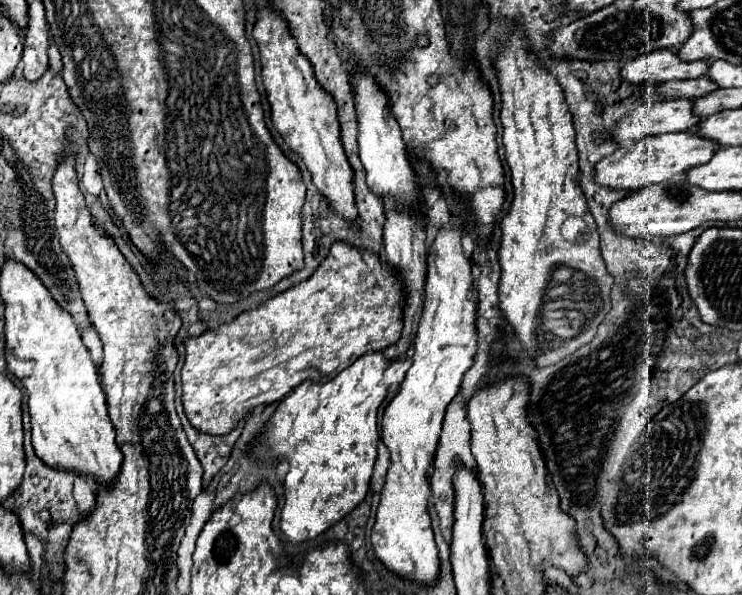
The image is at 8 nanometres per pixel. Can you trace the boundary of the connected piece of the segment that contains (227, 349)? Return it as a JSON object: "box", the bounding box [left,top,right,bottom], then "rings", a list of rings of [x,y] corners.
{"box":[181,241,405,435],"rings":[[[337,241],[333,243],[329,255],[325,257],[325,261],[317,267],[317,271],[303,283],[275,295],[273,299],[269,299],[267,303],[263,303],[263,307],[255,309],[255,311],[247,311],[239,317],[235,317],[231,323],[223,323],[219,325],[219,329],[215,331],[205,331],[203,335],[199,337],[191,337],[191,339],[185,339],[185,365],[183,365],[183,373],[181,373],[181,379],[183,379],[183,409],[185,409],[185,415],[187,419],[191,421],[191,425],[201,431],[201,433],[207,433],[207,435],[225,435],[229,431],[233,431],[233,427],[237,427],[237,423],[255,407],[259,405],[271,405],[271,403],[277,403],[281,399],[285,399],[297,385],[301,385],[303,381],[327,381],[331,377],[335,377],[339,371],[343,371],[345,367],[349,367],[351,363],[355,363],[361,355],[369,353],[369,351],[383,351],[391,345],[395,345],[399,339],[401,339],[401,331],[403,331],[403,309],[405,309],[405,287],[403,283],[399,281],[399,275],[395,273],[395,269],[391,269],[389,265],[383,265],[381,259],[365,249],[365,259],[361,255],[361,251],[345,241]]]}

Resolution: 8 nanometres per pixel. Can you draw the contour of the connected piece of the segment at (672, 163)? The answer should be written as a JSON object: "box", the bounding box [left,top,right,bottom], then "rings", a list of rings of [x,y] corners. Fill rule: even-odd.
{"box":[595,133,721,191],"rings":[[[665,133],[665,135],[651,135],[635,143],[635,147],[625,147],[617,149],[613,155],[601,159],[595,167],[595,179],[599,185],[605,187],[619,187],[619,189],[629,189],[637,191],[641,187],[653,185],[653,183],[663,183],[671,181],[673,177],[683,177],[691,167],[707,163],[715,151],[721,145],[717,141],[705,139],[697,133]]]}

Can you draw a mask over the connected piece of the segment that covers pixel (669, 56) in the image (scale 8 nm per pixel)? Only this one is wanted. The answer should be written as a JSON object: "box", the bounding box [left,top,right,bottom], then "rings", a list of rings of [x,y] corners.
{"box":[621,49,711,83],"rings":[[[657,49],[649,55],[637,57],[621,69],[623,79],[629,83],[663,83],[675,79],[697,79],[709,71],[711,59],[701,61],[681,61],[675,49]]]}

